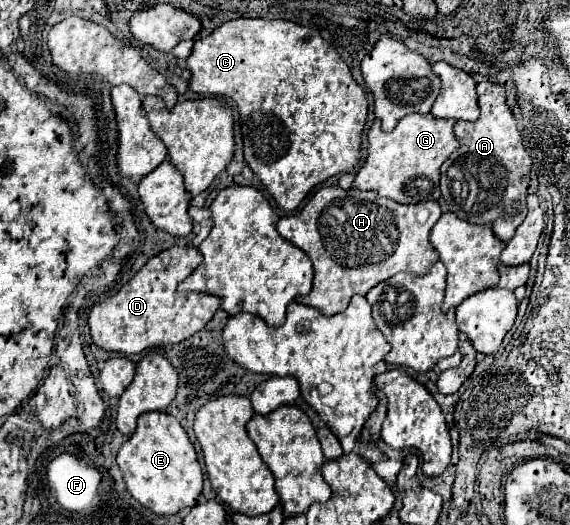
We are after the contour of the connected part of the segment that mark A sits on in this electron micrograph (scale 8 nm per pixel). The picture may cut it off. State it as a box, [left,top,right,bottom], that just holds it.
[440,81,532,241]

